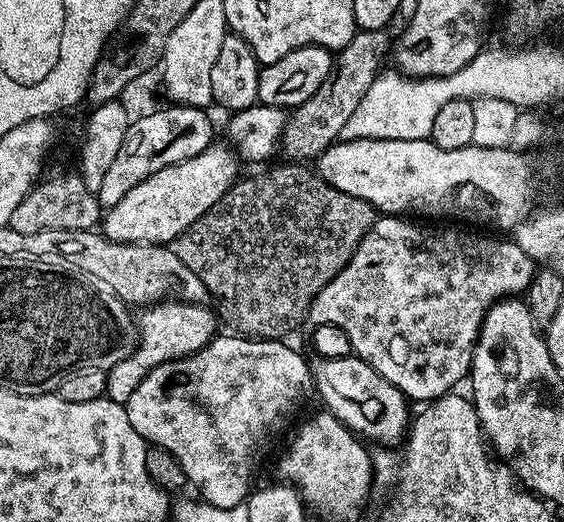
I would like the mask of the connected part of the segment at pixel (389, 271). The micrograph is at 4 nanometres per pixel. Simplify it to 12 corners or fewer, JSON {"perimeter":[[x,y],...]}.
{"perimeter":[[378,217],[307,322],[428,404],[487,312],[515,240]]}

